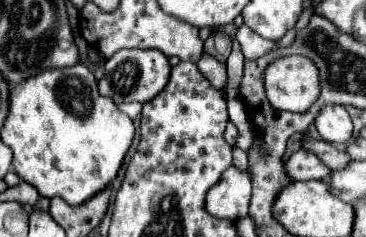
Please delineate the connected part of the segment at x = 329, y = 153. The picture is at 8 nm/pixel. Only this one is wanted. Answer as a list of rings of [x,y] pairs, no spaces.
[[[304,137],[302,139],[302,149],[306,151],[314,151],[314,155],[324,163],[328,165],[330,169],[344,169],[348,163],[350,163],[350,157],[336,149],[332,143],[326,143],[326,141],[316,141],[316,139],[310,139],[310,137]]]

